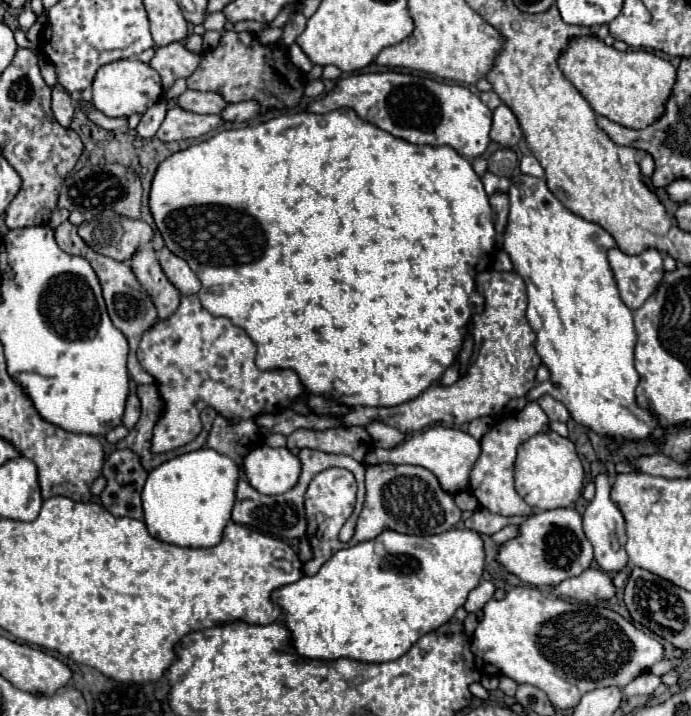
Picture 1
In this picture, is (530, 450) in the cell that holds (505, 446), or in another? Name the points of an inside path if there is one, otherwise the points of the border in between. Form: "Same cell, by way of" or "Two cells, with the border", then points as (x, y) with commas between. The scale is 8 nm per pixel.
Two cells, with the border (531, 510), (529, 504), (518, 494), (515, 487), (514, 468), (517, 451), (520, 444), (528, 440), (528, 438), (550, 431)

